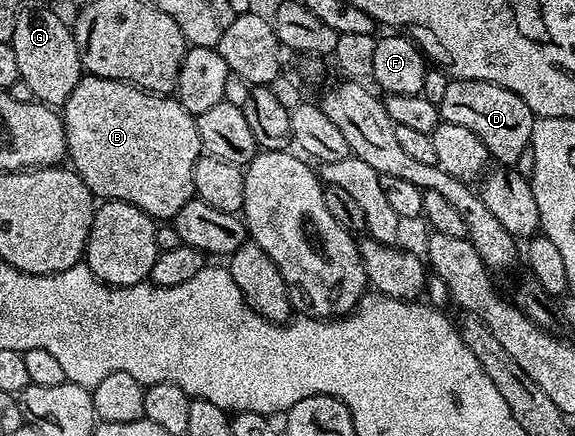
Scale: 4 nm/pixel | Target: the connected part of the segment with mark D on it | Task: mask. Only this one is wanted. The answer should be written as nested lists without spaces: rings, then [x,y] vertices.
[[[448,80],[445,95],[441,98],[439,116],[449,123],[457,123],[457,127],[469,127],[481,143],[485,143],[488,154],[495,157],[500,166],[513,167],[517,159],[521,159],[521,151],[531,148],[533,123],[536,116],[529,107],[525,107],[525,99],[521,99],[513,91],[488,81]]]

